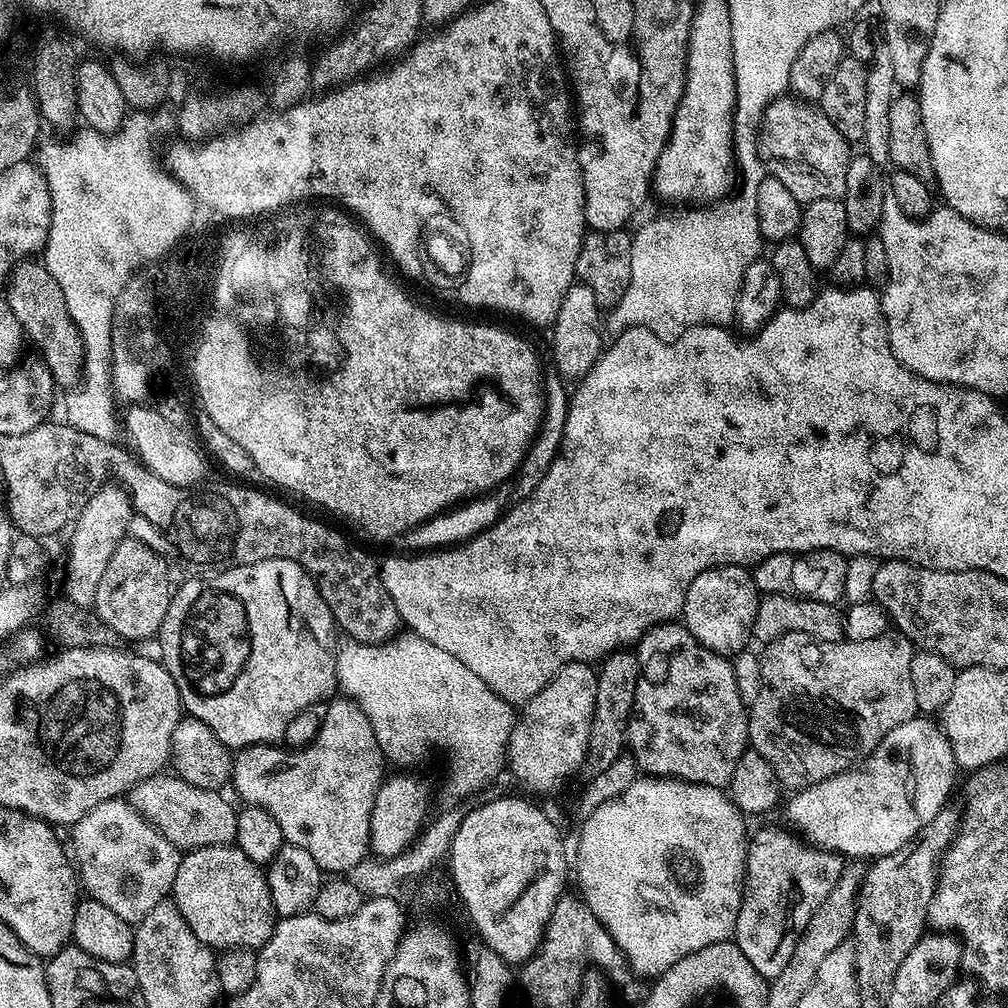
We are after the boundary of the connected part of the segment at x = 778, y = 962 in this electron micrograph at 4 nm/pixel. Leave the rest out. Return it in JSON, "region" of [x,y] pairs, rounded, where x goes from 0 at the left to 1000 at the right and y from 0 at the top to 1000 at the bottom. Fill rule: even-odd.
{"region":[[[754,821],[742,837],[740,888],[734,897],[728,936],[740,946],[744,958],[764,974],[776,966],[804,911],[819,895],[819,889],[839,860],[828,845],[811,841],[785,824]]]}

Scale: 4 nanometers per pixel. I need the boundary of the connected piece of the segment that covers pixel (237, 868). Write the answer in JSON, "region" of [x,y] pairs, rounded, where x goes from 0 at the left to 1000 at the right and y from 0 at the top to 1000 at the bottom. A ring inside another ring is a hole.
{"region":[[[217,837],[184,844],[169,889],[188,923],[211,942],[257,942],[270,930],[276,916],[263,862],[248,855],[248,851],[233,839]]]}

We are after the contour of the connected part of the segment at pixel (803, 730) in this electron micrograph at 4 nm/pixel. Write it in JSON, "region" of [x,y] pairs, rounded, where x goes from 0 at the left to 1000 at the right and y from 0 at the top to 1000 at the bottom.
{"region":[[[785,627],[776,629],[771,635],[761,636],[759,643],[762,644],[753,652],[755,686],[751,694],[742,702],[742,736],[745,745],[756,748],[756,752],[760,752],[760,756],[764,756],[764,760],[768,760],[768,768],[774,773],[775,779],[779,783],[803,782],[805,778],[811,778],[827,768],[838,766],[854,752],[860,750],[862,746],[866,746],[871,740],[871,736],[875,736],[875,732],[879,732],[879,728],[883,728],[883,724],[895,720],[895,716],[903,716],[911,709],[907,696],[907,681],[903,678],[903,657],[907,650],[907,640],[900,631],[878,629],[871,633],[859,633],[859,637],[845,636],[840,633],[828,637],[815,637],[799,627]]]}

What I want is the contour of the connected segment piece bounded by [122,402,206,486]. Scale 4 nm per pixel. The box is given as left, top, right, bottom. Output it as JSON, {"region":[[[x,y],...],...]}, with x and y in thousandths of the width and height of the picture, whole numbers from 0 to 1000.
{"region":[[[135,399],[128,405],[131,406],[124,411],[123,417],[121,413],[121,421],[122,424],[123,421],[127,424],[127,433],[131,436],[132,442],[135,443],[133,448],[139,459],[143,460],[157,474],[161,474],[170,480],[177,482],[197,481],[203,475],[201,472],[204,452],[195,443],[192,437],[192,441],[190,441],[189,432],[187,429],[178,429],[173,423],[165,419],[165,416],[155,409],[154,404]]]}

